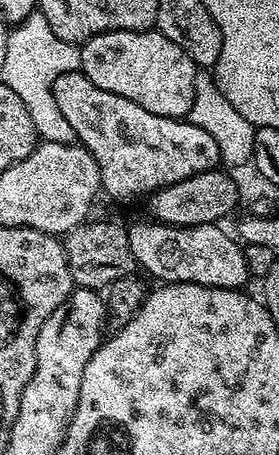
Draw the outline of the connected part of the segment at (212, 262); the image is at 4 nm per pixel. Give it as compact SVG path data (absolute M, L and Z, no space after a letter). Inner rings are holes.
M148 221L149 223L137 223L128 228L131 241L131 253L134 264L141 267L149 275L154 275L157 281L167 283L190 283L191 285L203 285L215 289L231 289L236 291L244 288L245 282L251 279L245 260L245 252L242 244L232 234L224 231L224 226L216 223L204 223L194 227L172 227L166 223Z

